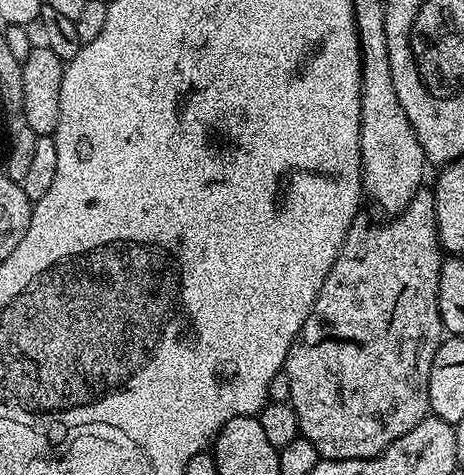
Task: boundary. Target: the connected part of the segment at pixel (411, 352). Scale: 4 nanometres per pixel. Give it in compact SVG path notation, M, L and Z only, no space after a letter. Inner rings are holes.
M417 191L404 211L384 222L388 223L348 232L284 362L301 436L318 449L321 459L372 459L430 415L430 369L446 335L438 309L442 248L436 232L435 194Z

